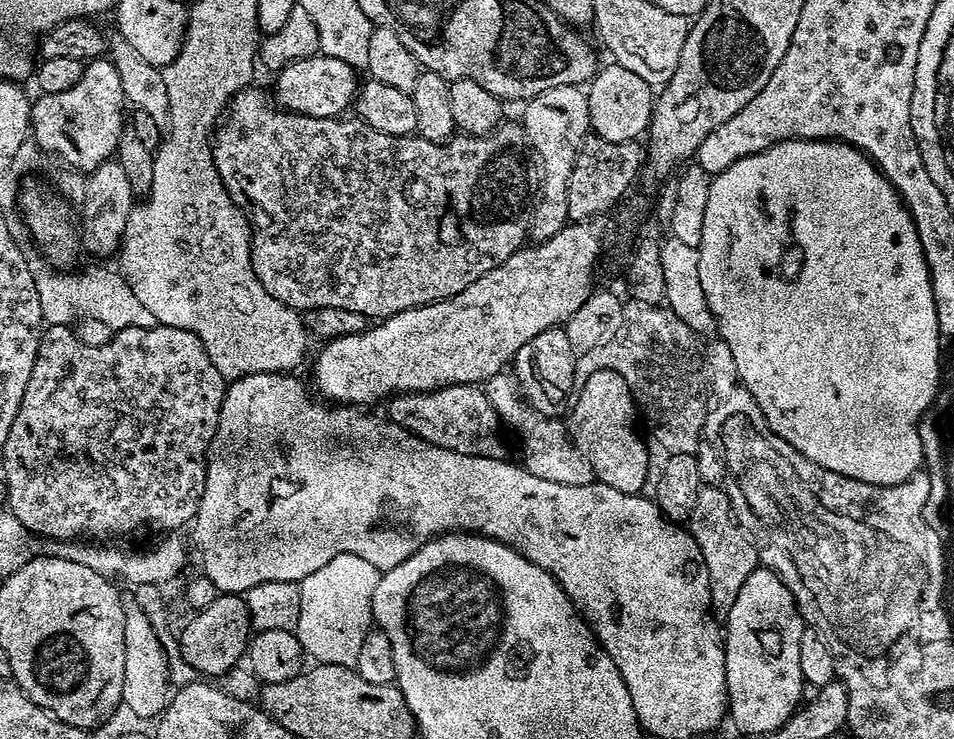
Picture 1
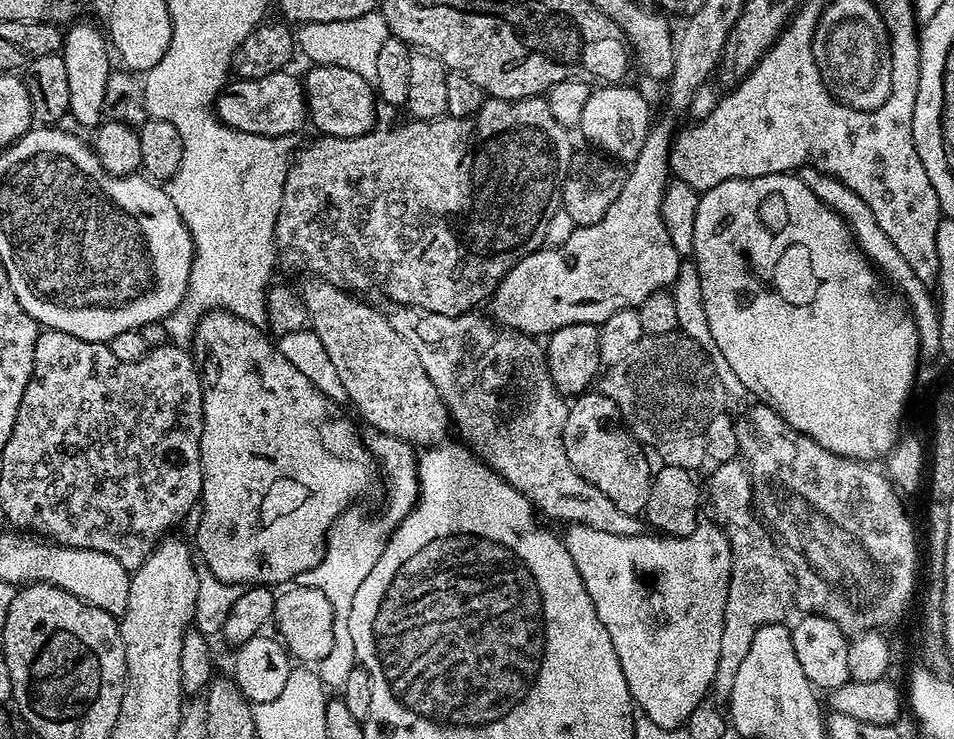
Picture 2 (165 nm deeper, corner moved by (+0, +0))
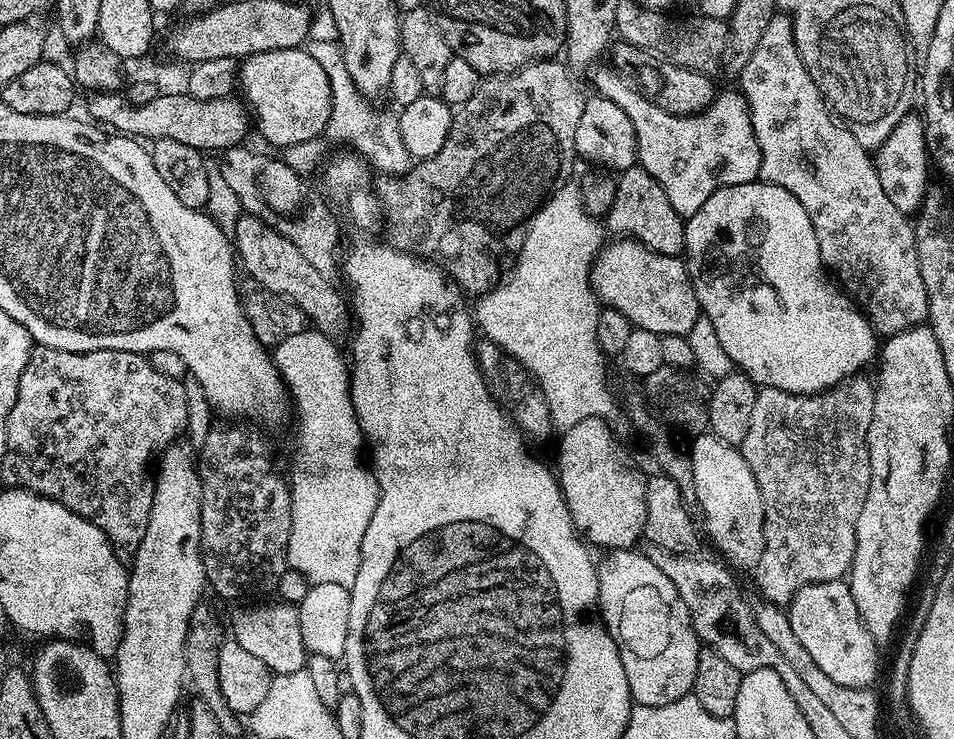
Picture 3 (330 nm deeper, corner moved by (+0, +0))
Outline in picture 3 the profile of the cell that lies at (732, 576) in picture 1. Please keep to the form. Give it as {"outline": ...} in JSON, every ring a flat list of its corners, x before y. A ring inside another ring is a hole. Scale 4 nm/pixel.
{"outline":[[864,374,849,376,841,384,833,384,829,391,815,392,813,396,777,388,757,391,750,430,746,430,746,438,738,447,758,482,764,503,764,549,754,575,765,601,787,606,802,586,849,575,856,553,858,514,862,514,870,490,868,435,875,397,873,381]]}

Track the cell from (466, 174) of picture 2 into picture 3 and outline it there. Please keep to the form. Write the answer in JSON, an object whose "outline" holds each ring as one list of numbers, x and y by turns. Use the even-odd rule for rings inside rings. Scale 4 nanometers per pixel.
{"outline":[[556,58,536,60,533,64,527,64,525,68,518,68,516,71,503,76,483,77,480,82,480,89,474,94,474,98,470,98,455,109,452,125,442,150,438,150,438,154,434,154,430,158,419,161,415,166,409,168,403,176,393,176,385,179,385,184,381,188,379,185,378,195,386,209,386,224,387,220,389,224,388,236,386,236,387,243,400,252,411,252,414,256,439,262,446,269,447,275,465,294,491,292,497,284,501,283,500,271,503,270,504,263,508,259,509,263,513,258,519,256,528,233,528,226,537,210,552,193,557,192,562,185,573,179,572,167,578,164,576,147,574,146,574,130,578,130,578,118,582,118,586,96,585,93,580,93,579,86,572,81,573,73,567,63,560,61,559,64,558,61,559,59]]}

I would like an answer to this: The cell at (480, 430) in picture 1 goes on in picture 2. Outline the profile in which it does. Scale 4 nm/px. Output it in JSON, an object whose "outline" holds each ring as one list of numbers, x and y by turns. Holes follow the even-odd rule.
{"outline":[[307,277,300,285,301,300,307,308,309,327,320,338,323,347,333,363,341,383,344,385,347,401,352,402,364,424,380,430,384,434,398,437,420,447,435,447,445,443,444,436,450,432,448,408,438,392,438,386,430,381,430,376,419,361,418,354,411,349,410,342,403,338,394,326,390,326,387,315,368,306,347,293,344,289,326,283,316,277]]}

